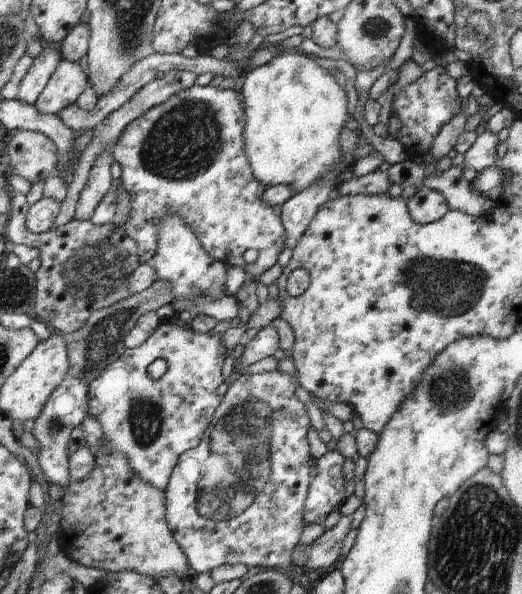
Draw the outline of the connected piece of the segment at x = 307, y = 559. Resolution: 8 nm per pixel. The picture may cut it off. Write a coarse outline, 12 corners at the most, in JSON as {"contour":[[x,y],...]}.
{"contour":[[352,516],[310,546],[294,548],[294,564],[328,574],[338,568]]}

